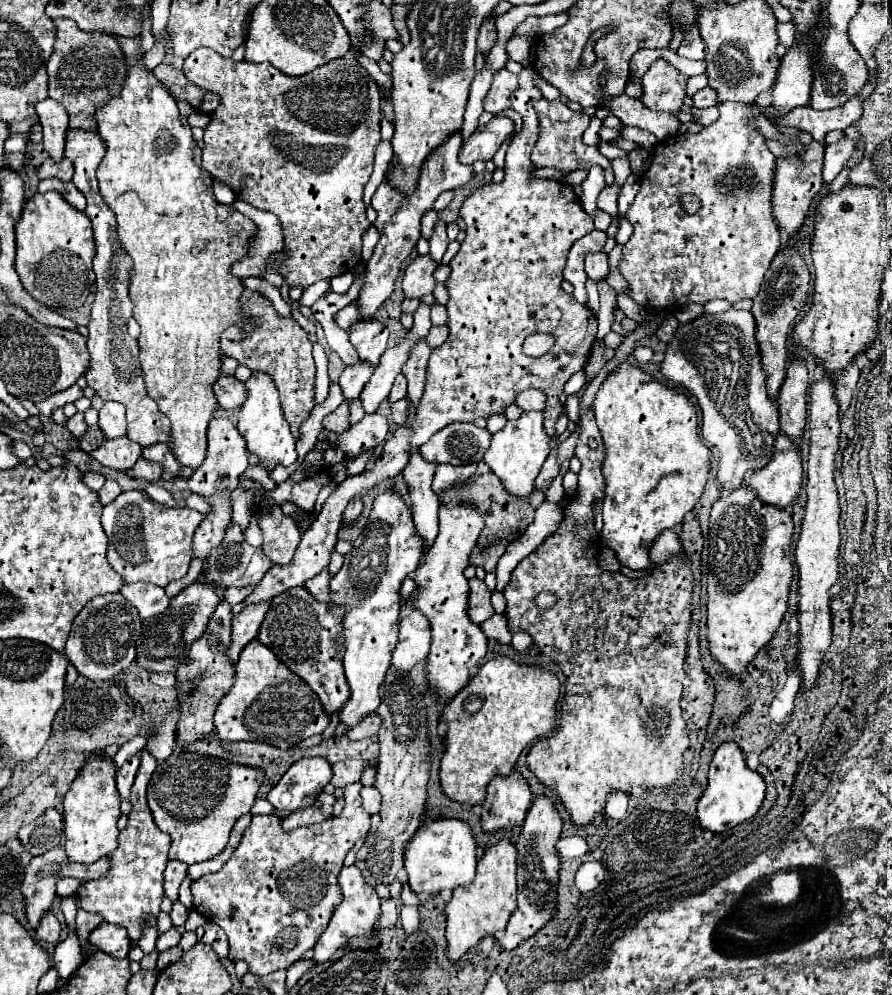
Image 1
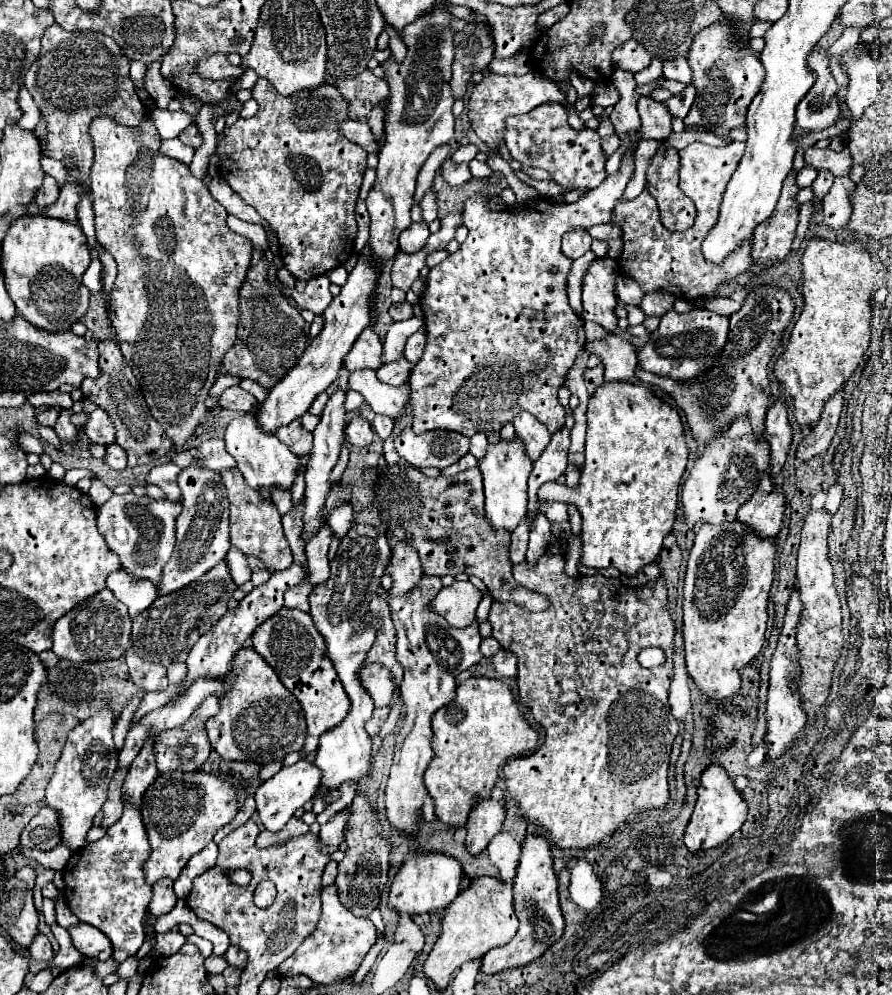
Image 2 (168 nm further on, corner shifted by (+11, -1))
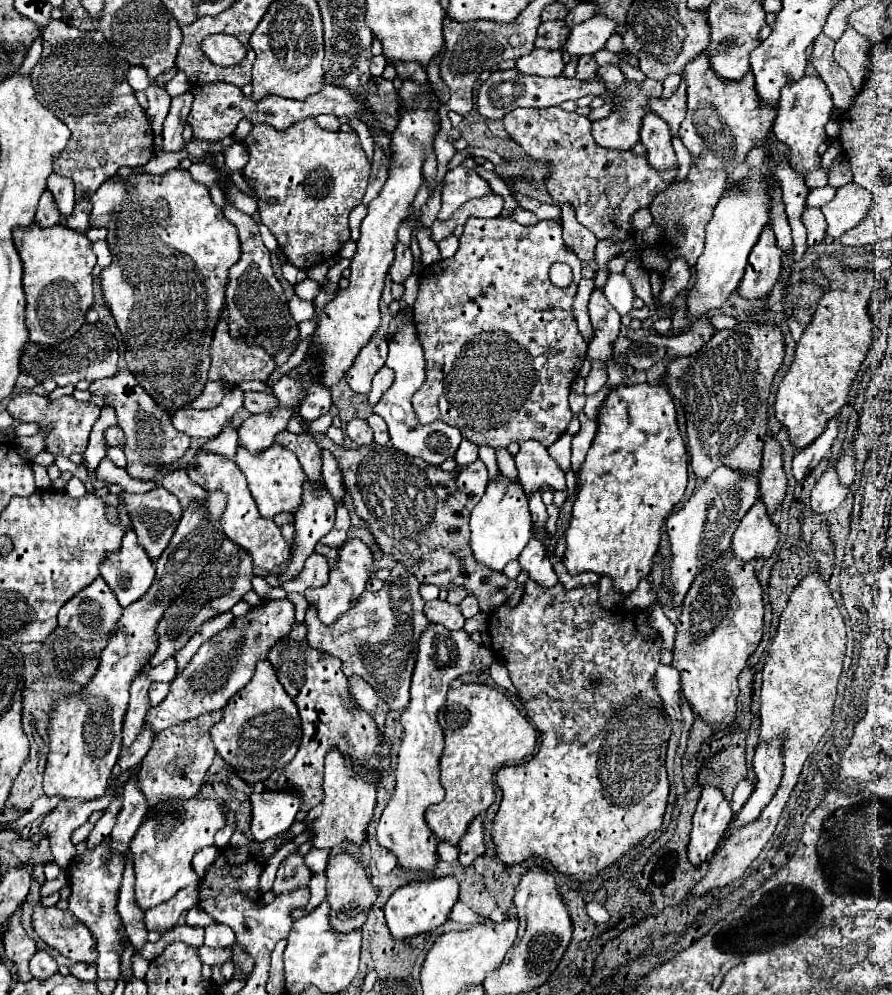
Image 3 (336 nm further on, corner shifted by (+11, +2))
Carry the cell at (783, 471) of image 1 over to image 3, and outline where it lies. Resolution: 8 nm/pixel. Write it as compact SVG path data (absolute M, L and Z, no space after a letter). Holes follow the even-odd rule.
M757 500L751 510L741 518L739 528L733 534L733 552L741 560L769 558L779 542L779 528L769 518L767 508Z

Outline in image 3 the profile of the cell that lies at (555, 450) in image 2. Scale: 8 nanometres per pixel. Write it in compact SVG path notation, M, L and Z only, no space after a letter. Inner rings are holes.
M531 536L531 540L527 542L527 546L523 548L523 552L519 554L519 564L523 570L529 572L531 580L537 580L545 586L553 586L557 582L557 576L553 572L553 566L545 554L545 548L539 540L535 540Z

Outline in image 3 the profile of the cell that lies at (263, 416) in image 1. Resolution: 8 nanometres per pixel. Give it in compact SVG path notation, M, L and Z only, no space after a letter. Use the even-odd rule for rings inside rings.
M273 444L259 454L251 454L249 450L239 446L235 454L235 464L245 474L251 496L257 502L257 508L263 518L273 518L277 512L295 512L299 508L299 502L303 496L301 486L303 486L303 480L306 480L306 475L297 456L291 450L287 450L281 444Z

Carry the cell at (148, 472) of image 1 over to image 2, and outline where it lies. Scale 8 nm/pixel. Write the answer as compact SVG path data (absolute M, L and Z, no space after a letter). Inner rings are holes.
M173 463L153 467L151 473L147 475L147 483L153 483L153 485L161 487L169 501L179 501L181 499L181 491L179 491L179 485L177 485L177 473L179 471L181 469Z

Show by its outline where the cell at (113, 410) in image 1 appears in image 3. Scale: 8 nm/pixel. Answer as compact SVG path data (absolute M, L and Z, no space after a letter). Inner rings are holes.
M119 426L107 428L105 430L105 442L107 442L107 446L123 446L123 442L125 442L123 430Z

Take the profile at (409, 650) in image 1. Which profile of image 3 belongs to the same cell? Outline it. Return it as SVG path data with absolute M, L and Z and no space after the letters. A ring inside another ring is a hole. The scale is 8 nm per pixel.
M349 678L349 690L351 690L351 696L359 708L363 708L369 714L375 710L379 696L367 682L363 682L363 678Z

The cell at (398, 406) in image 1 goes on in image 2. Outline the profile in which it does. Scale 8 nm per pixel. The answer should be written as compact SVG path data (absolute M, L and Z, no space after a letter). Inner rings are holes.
M375 415L375 419L373 419L373 431L385 441L391 433L393 433L393 427L395 427L395 423L393 423L393 419L389 419L389 417L385 417L385 415Z

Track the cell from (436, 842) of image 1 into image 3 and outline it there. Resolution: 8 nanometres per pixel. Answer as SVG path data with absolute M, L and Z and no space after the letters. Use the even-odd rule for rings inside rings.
M455 876L415 880L415 882L409 882L409 884L397 888L385 904L387 926L389 926L391 934L395 936L395 940L405 940L409 936L439 928L449 918L449 912L451 912L453 904L457 902L457 892L459 892L459 884L457 884Z

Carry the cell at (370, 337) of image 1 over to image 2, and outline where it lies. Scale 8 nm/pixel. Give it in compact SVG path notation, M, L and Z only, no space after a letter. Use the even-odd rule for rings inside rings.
M367 327L355 341L353 349L345 357L345 367L347 371L357 371L357 369L373 369L377 371L383 367L383 343L377 337L377 333Z

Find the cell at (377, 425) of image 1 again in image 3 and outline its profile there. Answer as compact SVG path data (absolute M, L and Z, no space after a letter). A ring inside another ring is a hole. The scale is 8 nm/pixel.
M353 418L347 424L347 436L359 446L367 446L373 442L373 434L371 434L369 424L365 420L359 420L359 418Z

